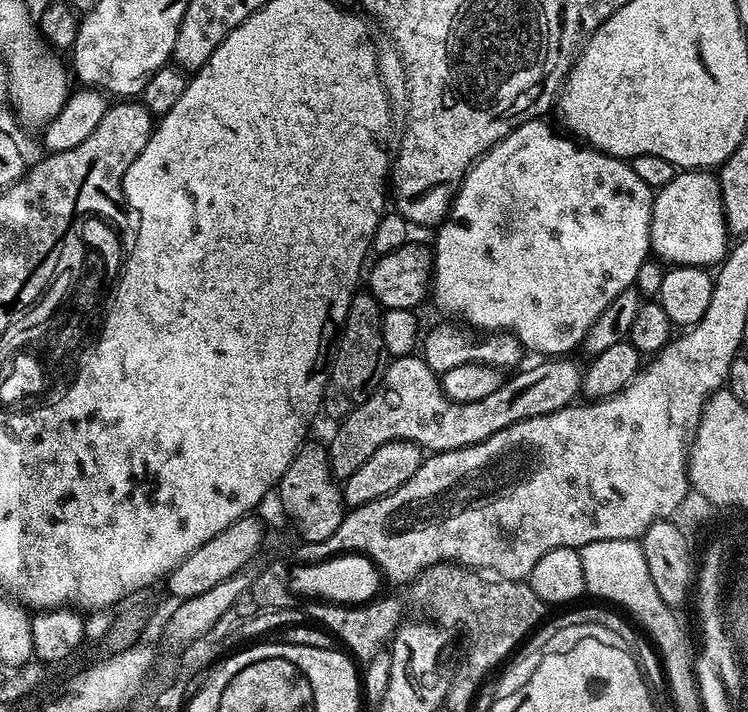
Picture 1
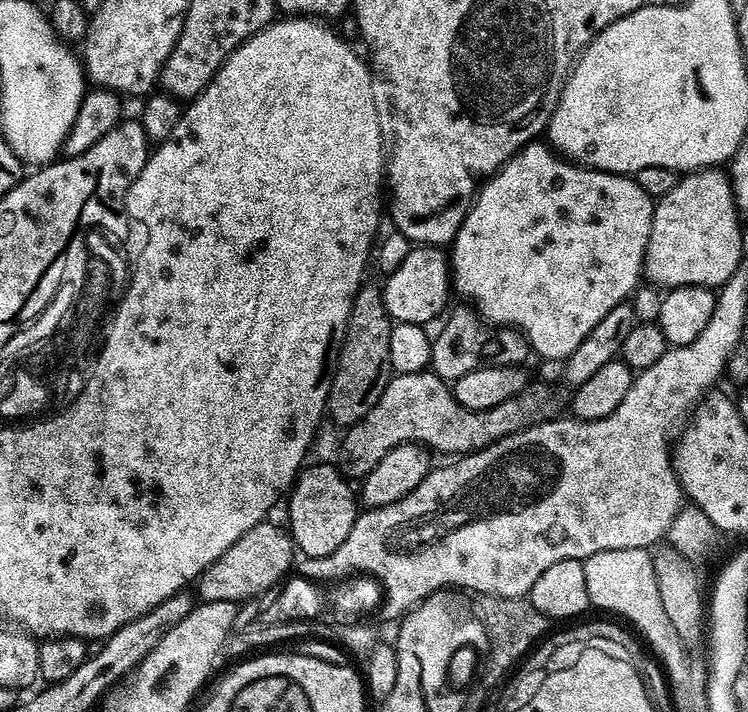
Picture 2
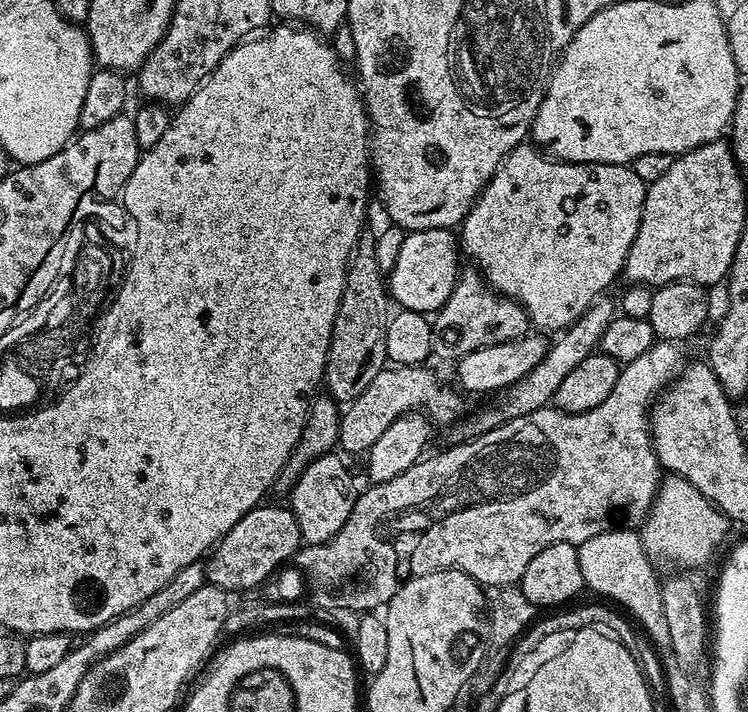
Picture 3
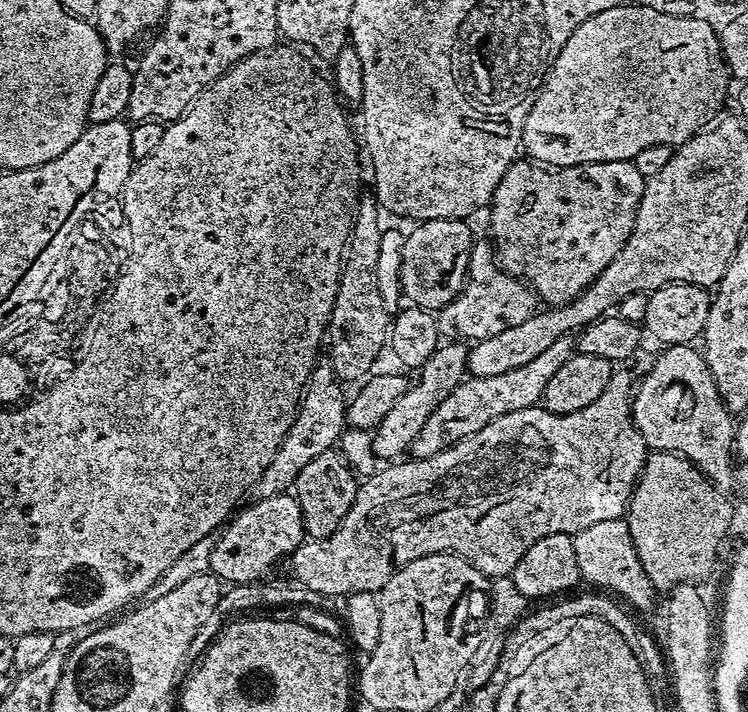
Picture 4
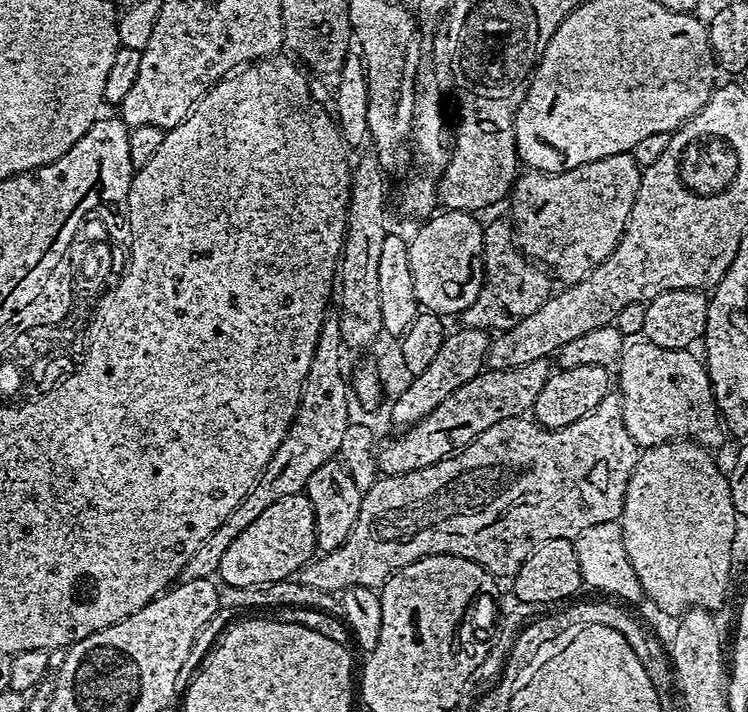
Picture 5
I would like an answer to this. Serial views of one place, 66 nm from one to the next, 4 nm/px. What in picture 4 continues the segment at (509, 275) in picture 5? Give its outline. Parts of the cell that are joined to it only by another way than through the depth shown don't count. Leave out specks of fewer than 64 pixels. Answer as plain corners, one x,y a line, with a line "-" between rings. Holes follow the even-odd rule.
477,243
468,260
468,280
461,295
456,296
437,313
437,331
447,339
462,342
485,340
503,330
512,329
533,315
536,303
534,294
524,282
509,276
497,266
493,251

